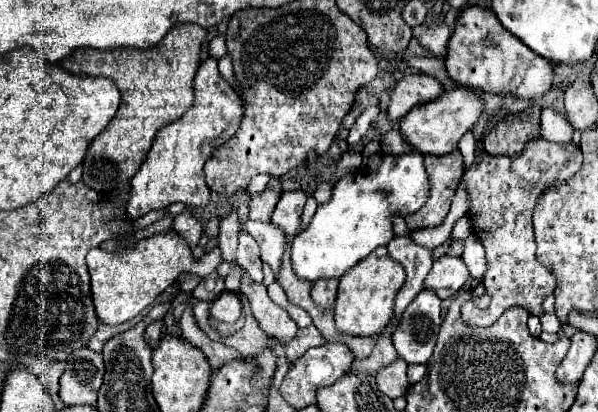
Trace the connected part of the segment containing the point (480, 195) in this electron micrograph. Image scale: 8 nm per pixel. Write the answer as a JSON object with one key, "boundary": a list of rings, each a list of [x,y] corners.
{"boundary":[[[534,138],[526,144],[522,154],[510,158],[510,156],[488,156],[488,152],[478,154],[480,160],[472,162],[472,166],[464,172],[464,182],[466,182],[466,194],[468,194],[468,216],[472,222],[472,232],[482,240],[486,248],[486,272],[482,276],[482,284],[486,294],[492,298],[490,306],[486,310],[478,308],[474,300],[468,300],[462,306],[462,318],[468,324],[474,326],[490,326],[494,324],[500,314],[510,308],[510,306],[522,306],[526,308],[532,316],[542,316],[542,302],[554,292],[556,288],[556,278],[536,260],[536,244],[534,244],[534,230],[532,230],[532,210],[546,186],[550,186],[556,180],[568,180],[574,176],[574,172],[580,170],[582,166],[582,152],[578,144],[556,144],[548,142],[542,138]]]}

